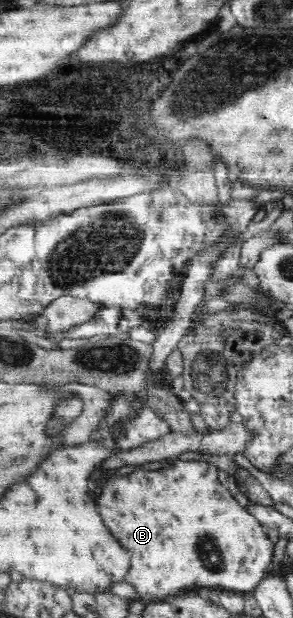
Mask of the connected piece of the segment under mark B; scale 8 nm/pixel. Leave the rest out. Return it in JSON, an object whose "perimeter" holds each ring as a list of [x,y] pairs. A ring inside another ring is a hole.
{"perimeter":[[[174,459],[174,464],[170,464],[168,468],[159,470],[140,470],[139,467],[122,470],[121,472],[110,474],[106,477],[102,486],[97,489],[95,499],[97,503],[97,511],[103,520],[104,526],[108,528],[109,534],[117,540],[117,543],[124,548],[125,554],[128,555],[129,563],[127,571],[123,576],[123,580],[132,584],[138,597],[146,601],[155,601],[160,599],[168,599],[172,596],[179,596],[189,591],[196,592],[200,588],[209,588],[211,586],[219,586],[220,590],[232,591],[242,595],[251,594],[257,584],[269,573],[268,566],[272,562],[274,556],[274,542],[271,542],[268,535],[264,533],[262,524],[248,512],[246,507],[242,507],[238,500],[226,489],[218,480],[218,468],[202,460],[180,460]]]}

